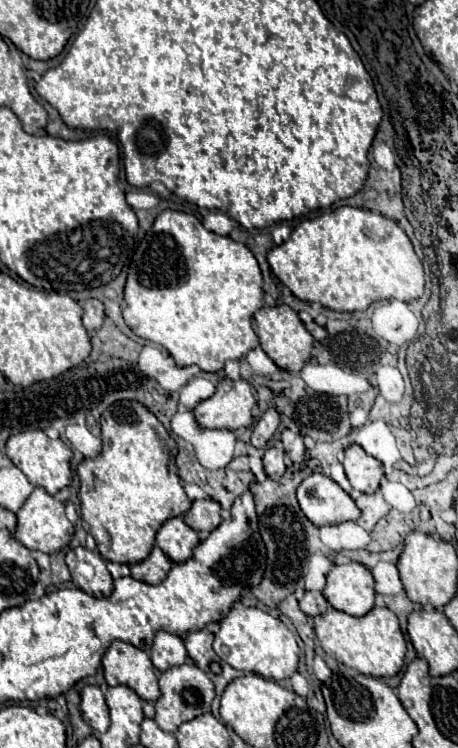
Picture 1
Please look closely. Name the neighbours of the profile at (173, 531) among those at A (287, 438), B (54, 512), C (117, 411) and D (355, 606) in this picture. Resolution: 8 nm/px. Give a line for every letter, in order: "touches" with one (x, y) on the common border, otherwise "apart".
A: apart
B: apart
C: touches (163, 524)
D: apart

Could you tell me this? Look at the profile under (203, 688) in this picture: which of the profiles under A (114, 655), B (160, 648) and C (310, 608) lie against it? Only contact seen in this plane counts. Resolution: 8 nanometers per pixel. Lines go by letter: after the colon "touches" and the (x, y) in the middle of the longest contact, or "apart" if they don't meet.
A: touches (159, 687)
B: touches (173, 666)
C: apart

